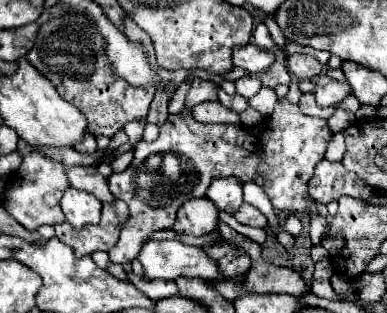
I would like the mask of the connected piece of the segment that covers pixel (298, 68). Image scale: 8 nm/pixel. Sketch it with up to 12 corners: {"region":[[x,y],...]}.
{"region":[[294,53],[286,59],[288,71],[298,79],[322,73],[316,57]]}

